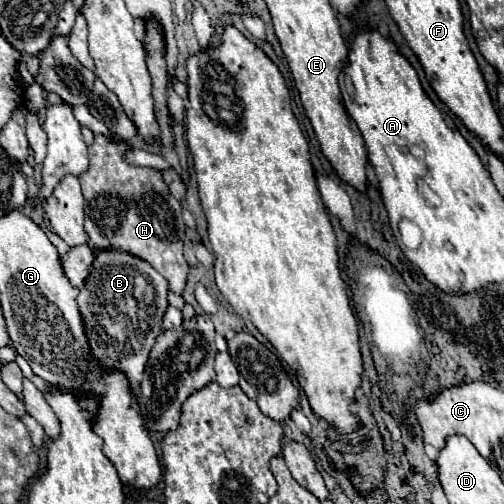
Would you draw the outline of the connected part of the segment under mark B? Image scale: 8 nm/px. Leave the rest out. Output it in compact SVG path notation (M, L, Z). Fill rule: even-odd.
M94 249L90 275L86 277L86 283L80 287L76 303L84 319L84 331L86 331L86 337L90 339L94 359L98 359L98 365L102 367L102 371L122 371L126 379L130 381L132 391L140 389L146 359L158 335L162 333L162 315L166 313L166 307L168 307L168 291L170 287L166 279L154 267L150 267L150 263L146 263L144 259L138 259L136 255L130 255L126 251Z

